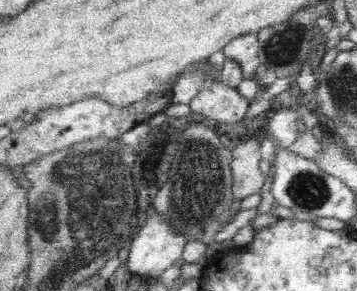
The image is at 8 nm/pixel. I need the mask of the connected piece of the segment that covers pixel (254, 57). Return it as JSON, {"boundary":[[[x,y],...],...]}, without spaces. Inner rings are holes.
{"boundary":[[[250,32],[238,35],[223,47],[225,58],[234,60],[242,69],[244,78],[255,78],[257,68],[259,68],[258,52],[258,32]]]}

